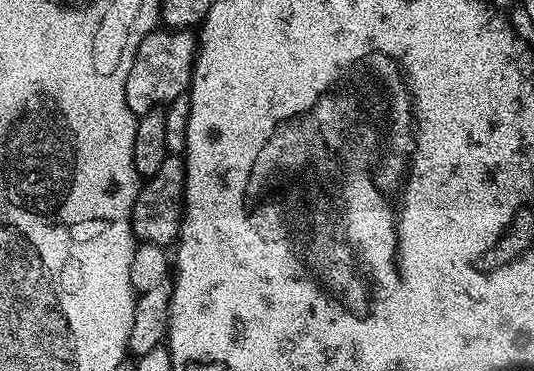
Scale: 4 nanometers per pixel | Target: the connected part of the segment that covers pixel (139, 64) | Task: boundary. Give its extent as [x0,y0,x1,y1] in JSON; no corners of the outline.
[126,28,195,116]

